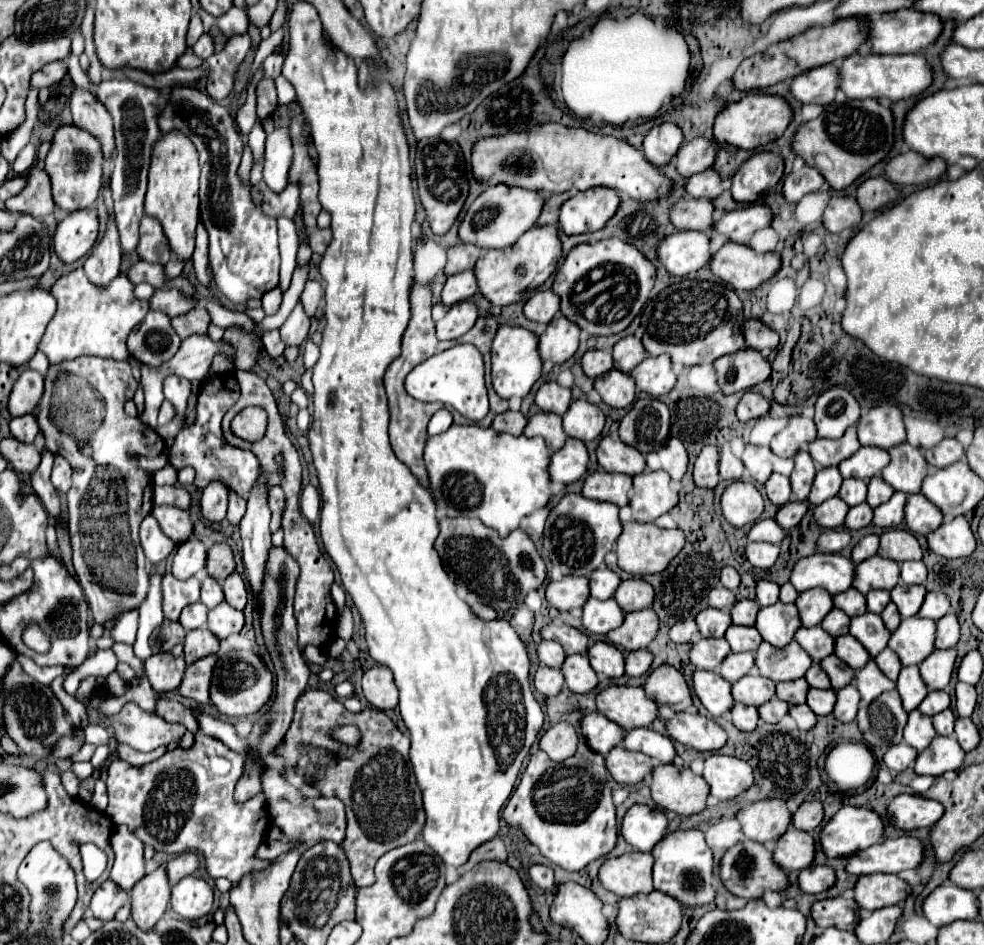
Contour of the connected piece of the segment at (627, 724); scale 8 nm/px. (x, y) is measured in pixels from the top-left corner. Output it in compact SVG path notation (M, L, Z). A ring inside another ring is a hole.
M608 685L596 697L596 707L602 715L624 729L648 727L656 717L656 703L646 697L642 687Z

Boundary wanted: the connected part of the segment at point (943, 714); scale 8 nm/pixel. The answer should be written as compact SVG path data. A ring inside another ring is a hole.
M950 709L946 711L940 711L938 715L932 717L932 723L934 723L934 729L938 735L946 735L946 737L954 737L954 715Z

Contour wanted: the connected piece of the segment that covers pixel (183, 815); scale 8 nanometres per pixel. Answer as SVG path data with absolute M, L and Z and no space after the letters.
M200 731L194 733L192 747L176 747L142 767L112 757L106 769L110 799L106 813L114 823L124 823L142 843L152 845L156 851L174 855L196 851L204 855L210 877L226 877L232 883L240 883L248 873L270 867L268 859L256 857L270 827L264 793L254 795L246 803L234 803L234 783L242 777L242 763L242 755Z

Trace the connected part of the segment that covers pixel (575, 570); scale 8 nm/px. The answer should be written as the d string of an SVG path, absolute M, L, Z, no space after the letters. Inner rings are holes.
M566 493L548 513L546 529L544 529L544 553L548 555L550 563L556 565L564 575L590 575L604 563L604 555L612 551L614 541L622 533L622 525L618 519L618 507L614 503L590 501L578 493Z

